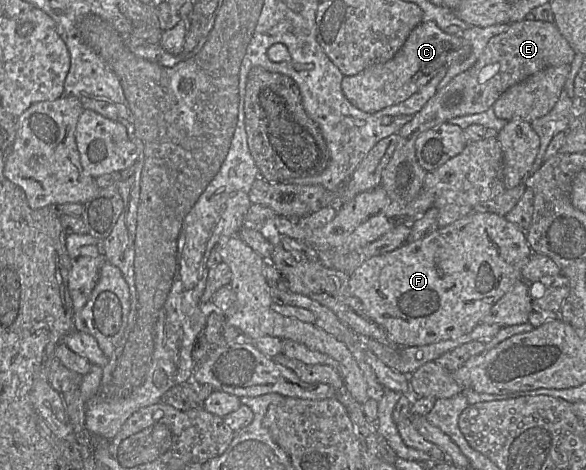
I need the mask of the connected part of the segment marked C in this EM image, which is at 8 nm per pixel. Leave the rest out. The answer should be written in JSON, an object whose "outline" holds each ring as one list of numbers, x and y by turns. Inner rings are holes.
{"outline":[[434,21,421,22,392,59,370,66,356,75,344,76,342,91,354,106,367,113,375,113,408,99,437,73,466,60,471,51,468,41,443,32]]}

